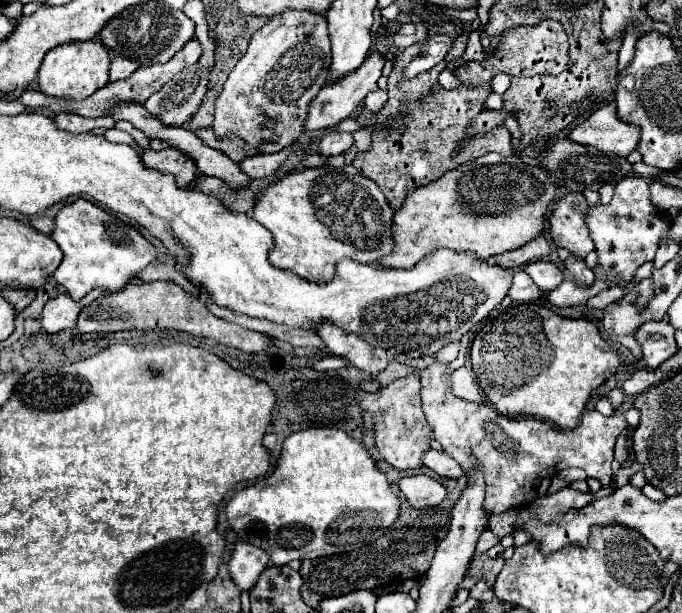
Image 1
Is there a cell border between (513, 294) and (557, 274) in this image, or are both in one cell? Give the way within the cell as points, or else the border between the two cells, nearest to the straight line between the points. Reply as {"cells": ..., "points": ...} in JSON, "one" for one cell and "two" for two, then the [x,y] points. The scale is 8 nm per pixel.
{"cells":"two","points":[[524,271],[543,293]]}

